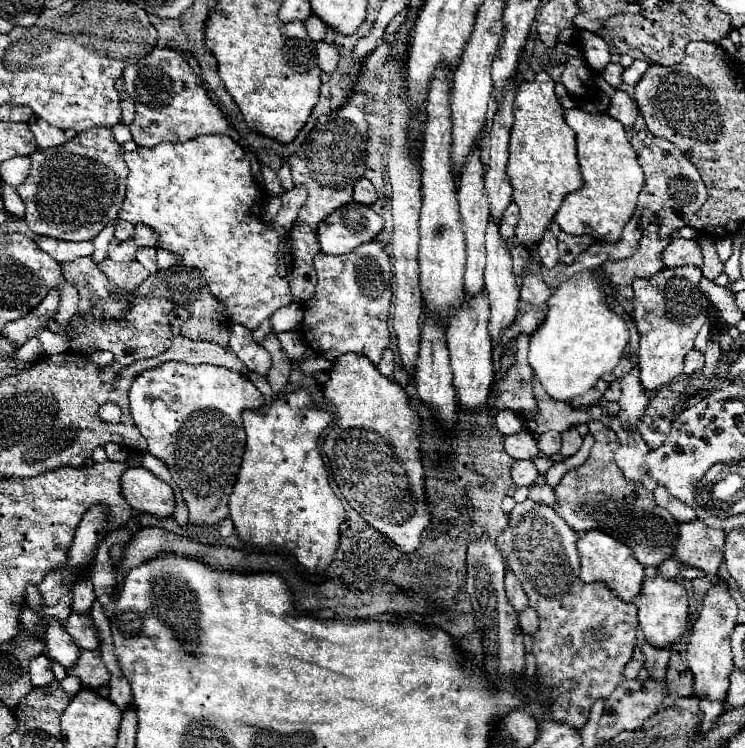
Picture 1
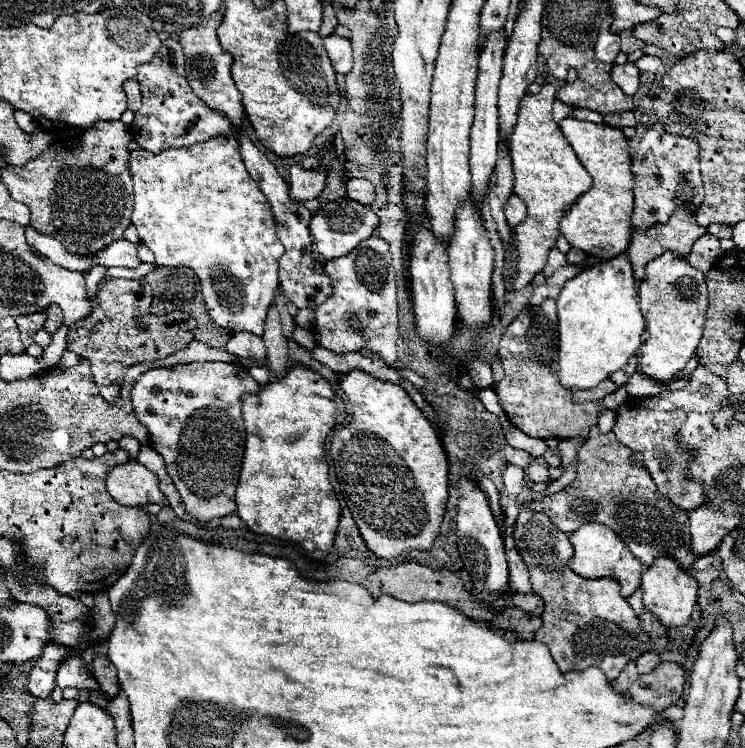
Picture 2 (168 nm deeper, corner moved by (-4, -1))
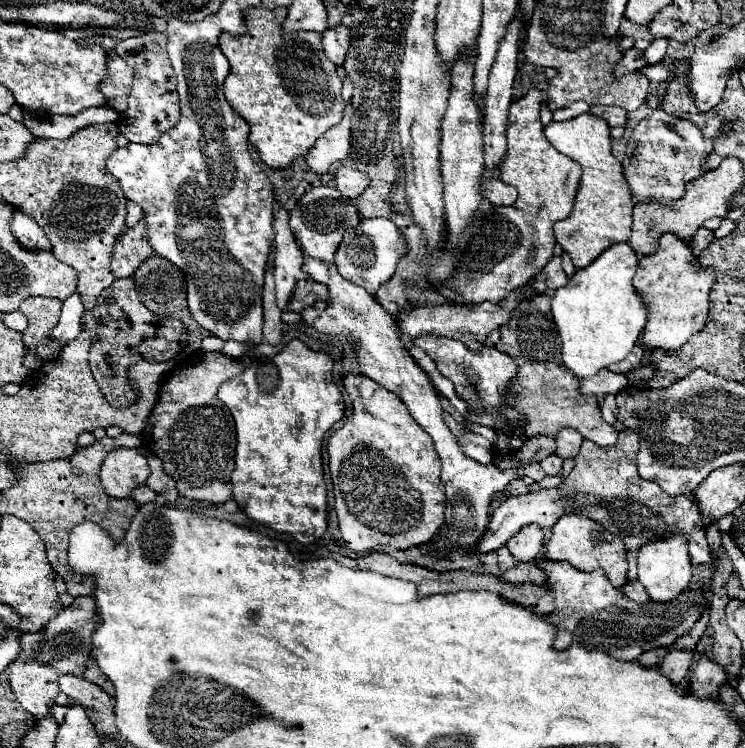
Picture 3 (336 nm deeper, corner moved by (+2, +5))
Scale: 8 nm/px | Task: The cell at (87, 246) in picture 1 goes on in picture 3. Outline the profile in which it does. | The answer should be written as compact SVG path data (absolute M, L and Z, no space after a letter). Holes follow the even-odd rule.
M15 211L13 215L13 223L11 223L13 235L17 237L17 241L27 247L27 249L43 249L43 251L51 251L49 239L45 237L45 233L41 233L41 227L33 221L33 217L27 217L21 211Z

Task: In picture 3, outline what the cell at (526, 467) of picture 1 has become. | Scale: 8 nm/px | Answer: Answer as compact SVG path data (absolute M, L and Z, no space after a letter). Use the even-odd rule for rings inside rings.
M537 461L525 463L525 465L521 467L521 473L523 473L523 475L527 475L527 477L531 477L533 481L541 481L541 479L545 477L545 471L541 469L541 465L539 465Z

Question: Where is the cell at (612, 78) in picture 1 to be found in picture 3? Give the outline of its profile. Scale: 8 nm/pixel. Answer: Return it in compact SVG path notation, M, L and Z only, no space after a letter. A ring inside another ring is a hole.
M629 49L629 51L623 53L621 61L615 65L613 75L615 75L615 77L623 77L623 75L627 75L627 73L639 71L639 69L645 67L645 65L647 65L647 63L645 63L641 51L637 51L637 49Z

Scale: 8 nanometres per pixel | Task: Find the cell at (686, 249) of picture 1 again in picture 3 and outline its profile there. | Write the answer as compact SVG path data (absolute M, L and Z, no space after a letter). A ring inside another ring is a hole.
M701 227L701 229L693 235L693 239L691 239L691 249L693 249L693 255L695 255L695 257L699 257L699 253L701 253L701 251L705 251L713 239L715 239L713 231L709 231L709 229Z

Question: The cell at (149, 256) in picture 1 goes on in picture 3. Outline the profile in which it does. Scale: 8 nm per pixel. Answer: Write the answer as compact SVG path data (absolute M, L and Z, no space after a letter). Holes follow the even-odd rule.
M141 219L135 227L125 229L117 239L111 271L115 277L129 277L143 261L147 261L149 255L153 255L153 249L147 243L147 231Z

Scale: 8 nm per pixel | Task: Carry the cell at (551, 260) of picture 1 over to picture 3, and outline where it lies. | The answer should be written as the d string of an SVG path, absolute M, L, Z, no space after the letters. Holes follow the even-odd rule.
M551 257L551 261L535 275L531 287L533 291L539 295L539 293L545 293L545 291L555 291L563 285L567 285L567 275L561 267L561 259L559 257Z

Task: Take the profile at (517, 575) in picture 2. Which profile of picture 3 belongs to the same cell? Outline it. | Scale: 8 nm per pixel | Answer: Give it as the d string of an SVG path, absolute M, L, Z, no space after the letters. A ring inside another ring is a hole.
M527 525L517 531L505 545L515 561L533 561L543 549L543 529L537 525Z

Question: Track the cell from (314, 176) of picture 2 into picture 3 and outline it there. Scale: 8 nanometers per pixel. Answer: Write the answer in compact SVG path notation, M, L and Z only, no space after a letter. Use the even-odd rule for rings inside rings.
M347 105L341 123L337 123L327 133L323 133L317 139L315 147L307 153L305 163L309 171L313 171L317 177L327 175L335 163L349 157L349 149L351 149L349 125L351 125L351 105Z

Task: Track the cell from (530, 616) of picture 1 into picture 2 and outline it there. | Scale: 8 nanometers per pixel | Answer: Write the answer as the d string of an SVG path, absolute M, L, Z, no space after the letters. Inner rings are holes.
M513 591L511 601L513 601L515 607L519 607L523 611L529 611L529 613L535 613L535 615L543 613L543 597L539 593L535 593L535 591L529 591L529 593Z

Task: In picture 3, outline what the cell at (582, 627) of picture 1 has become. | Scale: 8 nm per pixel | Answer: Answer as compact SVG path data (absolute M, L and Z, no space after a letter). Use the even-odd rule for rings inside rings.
M533 561L547 577L547 589L555 597L555 611L543 619L553 623L557 629L553 647L557 651L569 649L577 643L589 651L603 651L619 661L635 661L641 653L671 645L679 635L685 635L691 625L701 617L707 595L703 589L689 587L685 595L681 593L673 603L653 603L637 605L621 589L613 587L605 577L603 569L585 573L569 565L567 561Z

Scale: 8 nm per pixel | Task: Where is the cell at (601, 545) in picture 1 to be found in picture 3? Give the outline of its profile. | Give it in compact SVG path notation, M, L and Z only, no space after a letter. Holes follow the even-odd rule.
M565 515L553 525L551 539L545 545L545 557L551 561L567 561L579 571L595 571L601 567L619 589L627 583L627 549L621 537L613 537L601 523L579 515Z

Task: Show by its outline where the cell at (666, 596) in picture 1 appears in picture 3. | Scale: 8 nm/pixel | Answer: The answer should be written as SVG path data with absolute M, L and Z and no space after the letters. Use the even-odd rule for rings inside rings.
M673 535L665 541L643 545L637 563L639 563L639 583L645 587L645 591L655 603L673 601L675 597L679 597L679 593L687 591L691 583L691 561L687 555L687 541L681 535Z

